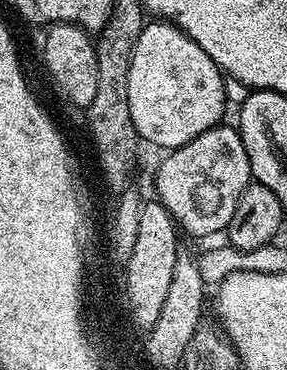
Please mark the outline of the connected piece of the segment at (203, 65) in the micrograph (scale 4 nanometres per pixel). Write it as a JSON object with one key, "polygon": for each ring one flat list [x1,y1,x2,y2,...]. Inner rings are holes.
{"polygon":[[149,21,139,33,139,41,135,41,135,49,131,57,131,73,127,77,127,101,131,105,131,121,135,125,138,136,157,147,174,149,185,146,199,134,220,124,225,115,225,83,222,72,195,45,191,37,177,28,176,23]]}

